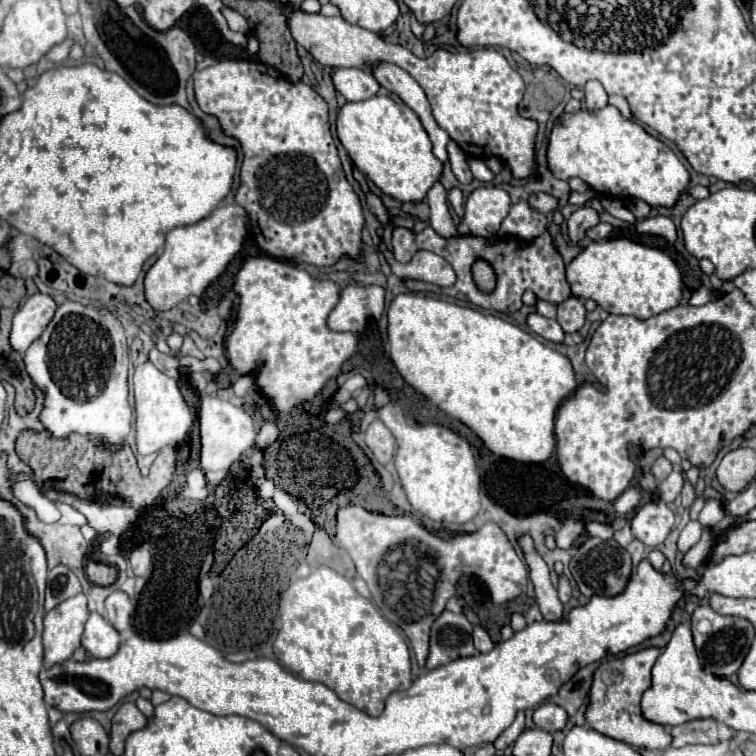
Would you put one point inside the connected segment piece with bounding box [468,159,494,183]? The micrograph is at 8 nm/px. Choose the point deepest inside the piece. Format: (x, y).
(482, 172)

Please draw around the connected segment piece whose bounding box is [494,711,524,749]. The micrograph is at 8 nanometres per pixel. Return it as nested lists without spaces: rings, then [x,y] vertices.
[[[518,711],[514,723],[512,723],[508,729],[504,729],[504,731],[500,733],[500,737],[494,741],[496,749],[506,749],[508,745],[512,745],[512,743],[518,739],[518,735],[520,735],[522,729],[524,729],[524,711]]]

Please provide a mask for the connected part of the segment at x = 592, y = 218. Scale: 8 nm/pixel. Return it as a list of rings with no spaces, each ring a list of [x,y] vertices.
[[[588,205],[576,209],[570,215],[570,219],[568,219],[568,235],[570,235],[570,241],[572,243],[578,243],[584,237],[586,229],[590,229],[590,227],[594,227],[598,223],[600,223],[600,213],[596,209],[592,209]]]

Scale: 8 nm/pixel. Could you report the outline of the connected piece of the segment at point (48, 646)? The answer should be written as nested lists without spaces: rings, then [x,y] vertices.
[[[74,595],[44,617],[44,667],[50,669],[56,663],[64,663],[72,657],[74,649],[80,647],[80,635],[84,631],[84,623],[88,621],[86,595]]]

